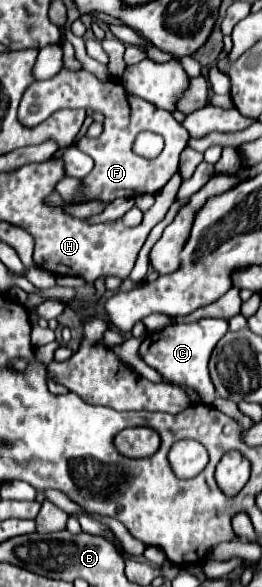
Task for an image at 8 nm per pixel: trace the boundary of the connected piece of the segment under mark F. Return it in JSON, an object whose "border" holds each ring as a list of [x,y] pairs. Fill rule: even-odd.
{"border":[[[62,69],[58,75],[54,75],[48,81],[34,81],[32,89],[28,89],[22,97],[20,109],[18,109],[18,119],[22,125],[32,127],[40,125],[59,109],[94,109],[104,113],[104,131],[97,138],[83,136],[77,143],[86,155],[94,159],[94,169],[92,173],[84,179],[86,193],[82,201],[98,199],[98,201],[114,201],[116,197],[136,197],[142,193],[158,193],[166,181],[176,173],[179,165],[180,153],[187,146],[190,137],[188,131],[168,113],[166,109],[158,109],[156,105],[128,95],[120,83],[120,79],[110,79],[108,83],[100,83],[92,73],[80,69]],[[36,105],[38,111],[30,111],[30,107]],[[152,129],[154,133],[162,135],[166,141],[164,151],[158,155],[158,159],[144,159],[138,157],[132,151],[134,139],[140,131]]]}

